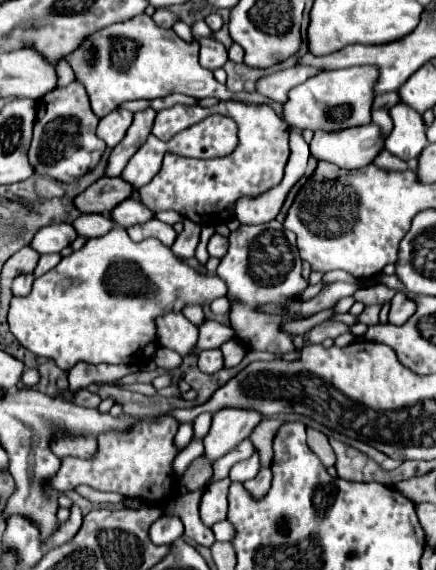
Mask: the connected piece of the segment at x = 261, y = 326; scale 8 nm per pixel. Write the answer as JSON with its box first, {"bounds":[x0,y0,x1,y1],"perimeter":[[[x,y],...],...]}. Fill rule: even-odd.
{"bounds":[216,220,358,354],"perimeter":[[[278,220],[258,226],[240,226],[230,234],[228,240],[228,252],[222,258],[216,274],[228,286],[226,298],[230,302],[230,326],[234,328],[236,338],[248,350],[262,350],[272,354],[296,352],[292,334],[284,330],[284,324],[290,320],[304,320],[322,310],[328,310],[340,298],[352,296],[358,290],[354,284],[334,282],[322,288],[314,298],[300,300],[298,294],[308,288],[308,280],[302,276],[302,260],[296,248],[296,236]],[[262,304],[278,304],[286,314],[266,314],[260,310]]]}

